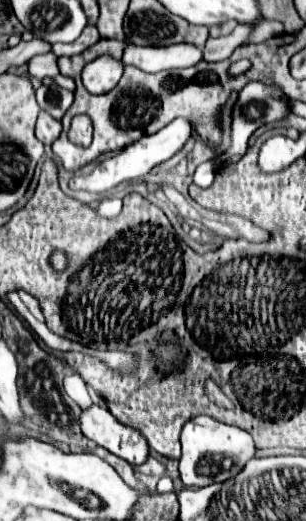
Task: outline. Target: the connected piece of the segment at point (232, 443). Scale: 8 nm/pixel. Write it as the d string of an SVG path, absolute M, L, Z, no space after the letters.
M195 417L183 425L181 431L181 459L179 459L179 473L181 481L187 487L205 487L211 483L227 481L235 477L237 471L255 455L253 437L239 427L221 423L213 417Z

